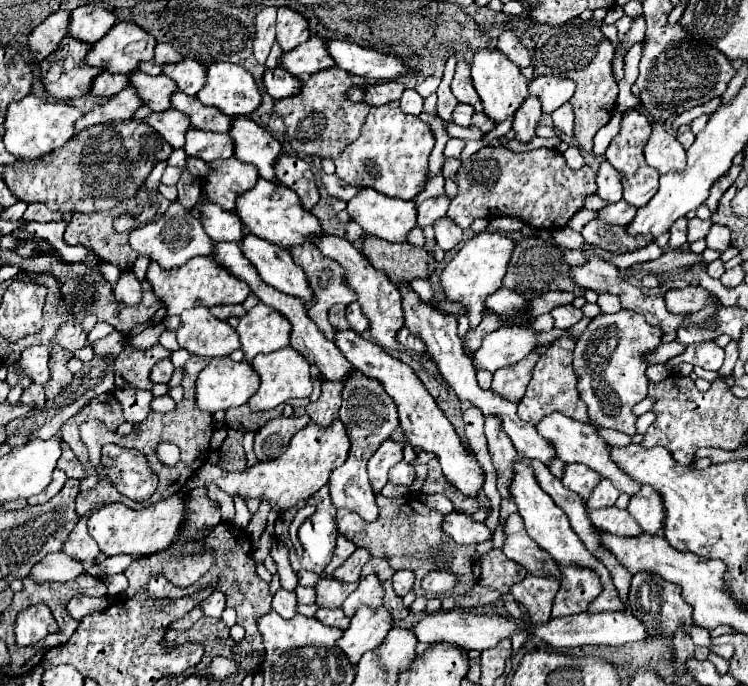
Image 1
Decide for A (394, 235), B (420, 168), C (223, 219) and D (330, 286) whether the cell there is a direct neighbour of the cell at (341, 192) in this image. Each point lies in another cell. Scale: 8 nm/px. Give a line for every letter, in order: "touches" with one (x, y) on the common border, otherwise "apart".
A: touches (353, 196)
B: touches (346, 181)
C: apart
D: apart

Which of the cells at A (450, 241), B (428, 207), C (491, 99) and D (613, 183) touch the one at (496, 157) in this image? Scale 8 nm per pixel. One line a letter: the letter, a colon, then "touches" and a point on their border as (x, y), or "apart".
A: touches (454, 222)
B: touches (447, 208)
C: apart
D: touches (595, 183)

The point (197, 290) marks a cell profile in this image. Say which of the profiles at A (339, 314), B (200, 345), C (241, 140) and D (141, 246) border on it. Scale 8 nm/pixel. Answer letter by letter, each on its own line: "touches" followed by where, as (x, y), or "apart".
A: apart
B: touches (194, 307)
C: apart
D: touches (178, 265)

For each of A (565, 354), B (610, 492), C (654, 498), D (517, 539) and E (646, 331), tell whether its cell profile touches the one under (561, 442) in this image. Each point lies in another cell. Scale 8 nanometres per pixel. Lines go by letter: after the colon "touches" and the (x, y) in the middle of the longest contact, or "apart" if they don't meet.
A: touches (563, 415)
B: touches (612, 484)
C: touches (637, 492)
D: apart
E: touches (592, 425)

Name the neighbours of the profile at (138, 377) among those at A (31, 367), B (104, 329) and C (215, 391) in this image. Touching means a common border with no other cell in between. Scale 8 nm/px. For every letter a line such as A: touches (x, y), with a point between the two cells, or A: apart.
A: apart
B: apart
C: apart

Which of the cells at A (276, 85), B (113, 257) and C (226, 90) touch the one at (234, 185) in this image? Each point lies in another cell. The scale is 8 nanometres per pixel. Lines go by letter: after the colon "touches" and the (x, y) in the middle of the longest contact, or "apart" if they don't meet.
A: apart
B: apart
C: apart

